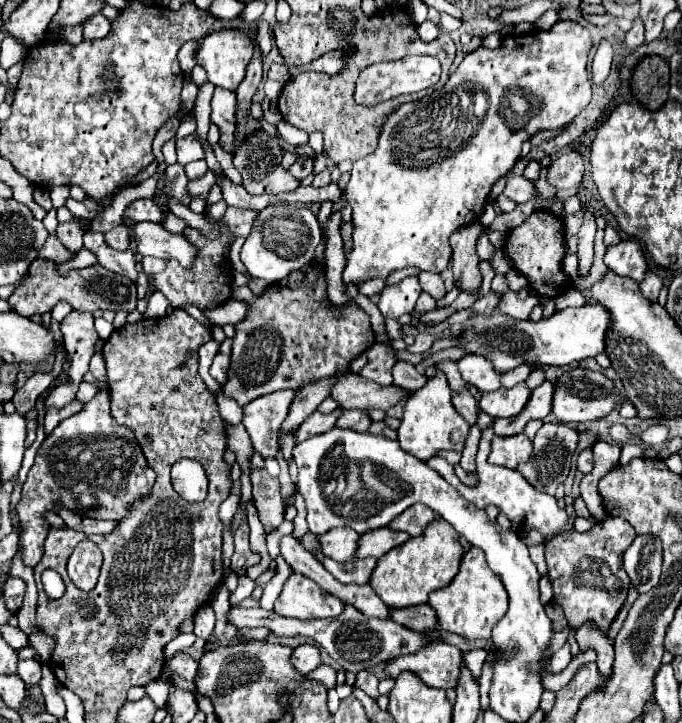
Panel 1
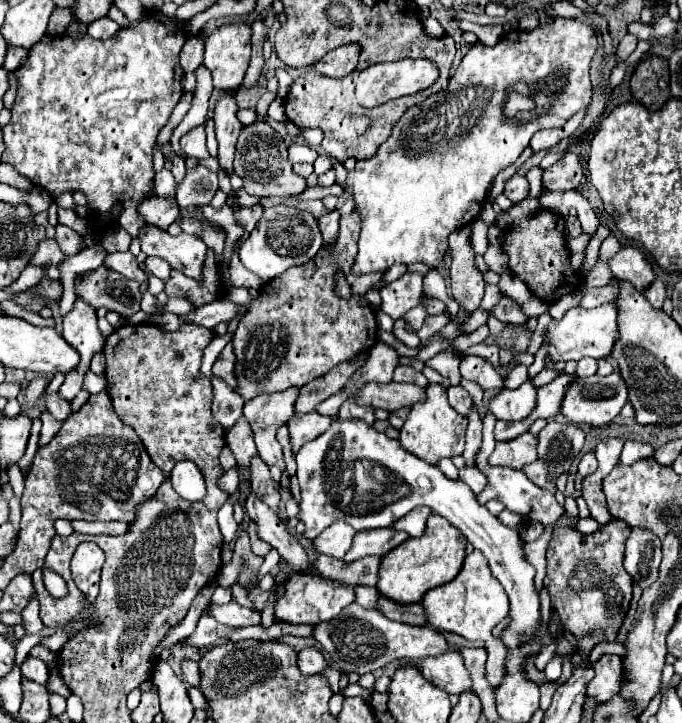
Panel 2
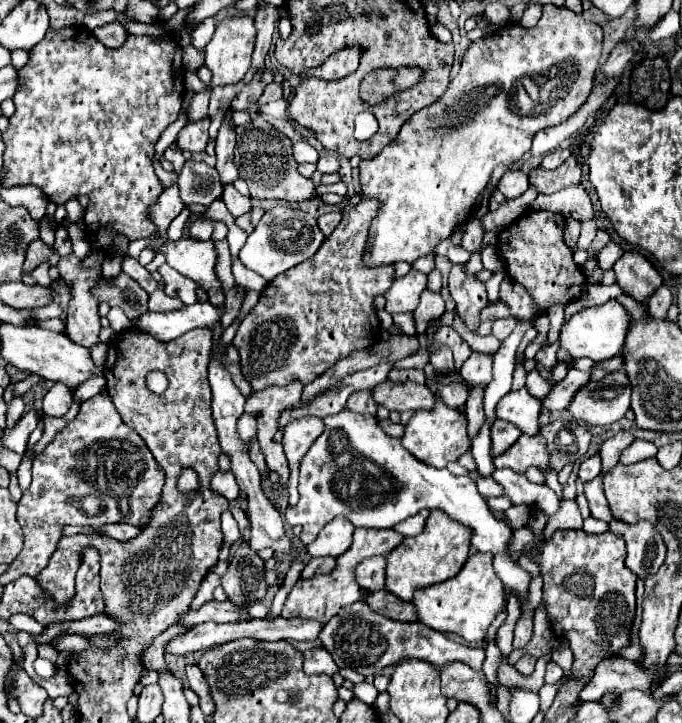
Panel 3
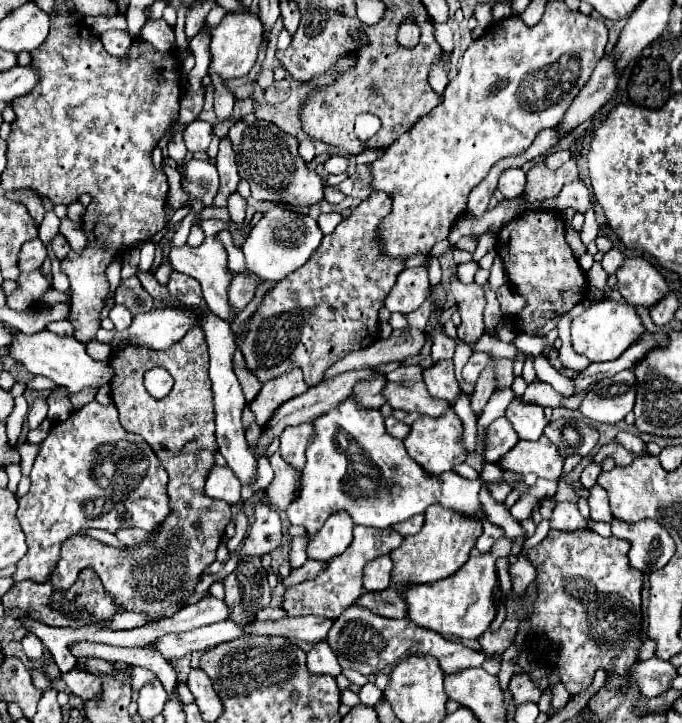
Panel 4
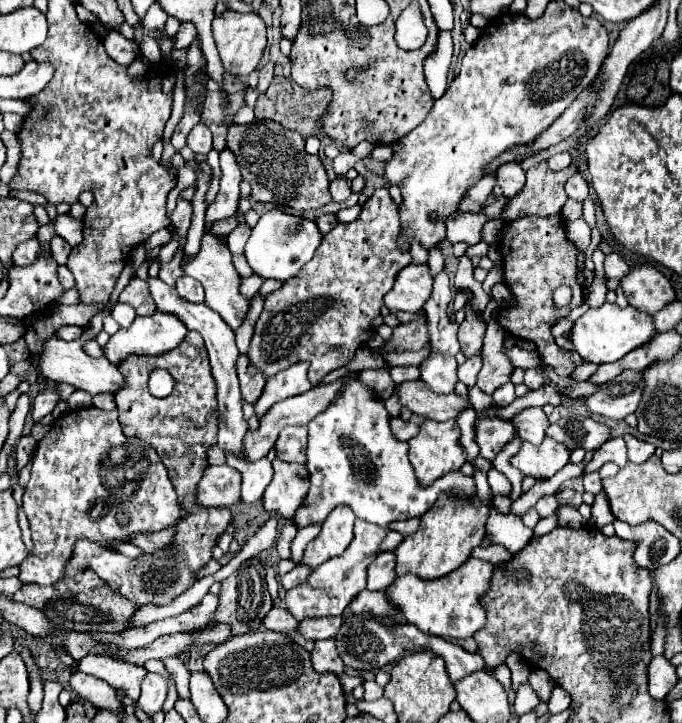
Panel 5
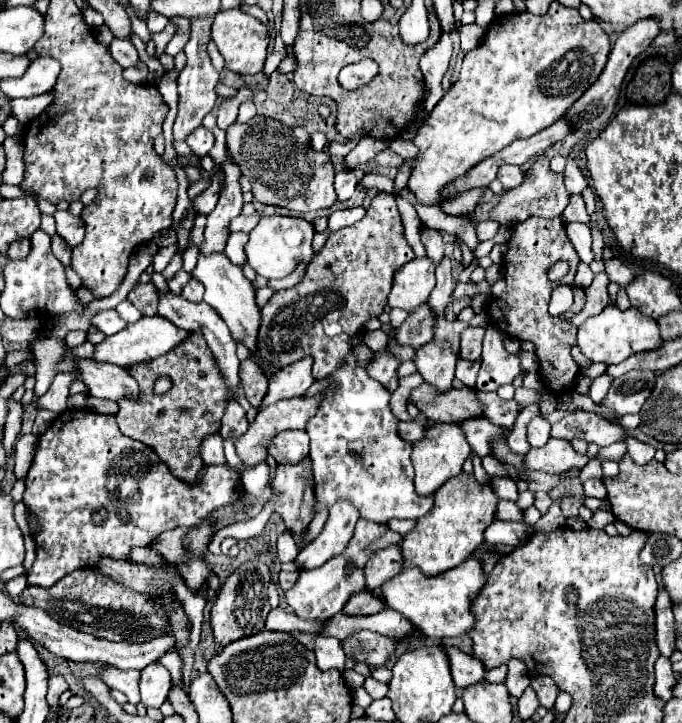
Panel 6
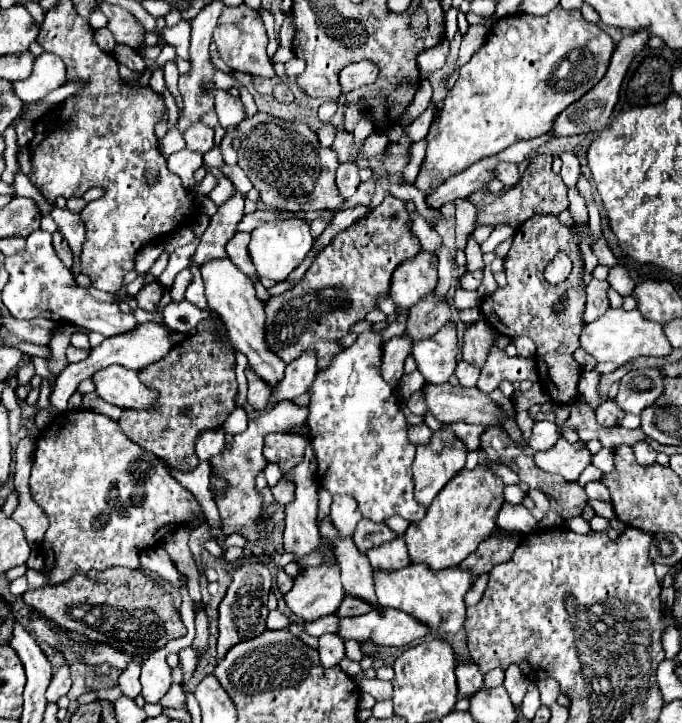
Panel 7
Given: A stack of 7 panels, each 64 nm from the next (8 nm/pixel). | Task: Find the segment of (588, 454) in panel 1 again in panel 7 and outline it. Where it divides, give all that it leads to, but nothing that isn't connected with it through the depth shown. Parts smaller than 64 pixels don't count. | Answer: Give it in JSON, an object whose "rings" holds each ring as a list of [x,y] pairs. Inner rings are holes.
{"rings":[[[588,482],[584,486],[584,490],[588,492],[588,498],[596,498],[596,500],[610,500],[608,496],[608,488],[602,482]]]}

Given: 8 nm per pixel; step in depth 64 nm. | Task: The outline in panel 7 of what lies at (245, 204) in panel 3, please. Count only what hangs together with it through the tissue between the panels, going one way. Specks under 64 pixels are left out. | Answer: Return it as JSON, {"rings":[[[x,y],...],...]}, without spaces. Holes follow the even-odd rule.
{"rings":[[[236,234],[226,244],[226,252],[228,252],[228,258],[232,260],[232,264],[236,264],[246,276],[256,276],[256,270],[248,256],[248,242],[250,242],[250,234]]]}

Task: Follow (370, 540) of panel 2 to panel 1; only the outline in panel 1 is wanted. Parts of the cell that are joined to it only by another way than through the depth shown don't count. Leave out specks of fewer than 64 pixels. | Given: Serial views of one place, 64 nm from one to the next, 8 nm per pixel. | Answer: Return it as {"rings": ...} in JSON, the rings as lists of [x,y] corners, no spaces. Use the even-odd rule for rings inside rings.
{"rings":[[[380,528],[380,530],[372,530],[360,536],[360,546],[356,552],[356,558],[382,558],[388,550],[392,550],[394,546],[400,546],[408,540],[410,536],[406,532],[394,532],[390,528]]]}

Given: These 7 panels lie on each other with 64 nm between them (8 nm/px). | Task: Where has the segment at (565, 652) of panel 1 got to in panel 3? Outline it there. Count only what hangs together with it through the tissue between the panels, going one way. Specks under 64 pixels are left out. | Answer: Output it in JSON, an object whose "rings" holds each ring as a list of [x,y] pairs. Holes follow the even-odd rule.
{"rings":[[[549,661],[546,666],[544,681],[546,684],[555,684],[563,676],[563,671],[559,665],[553,661]]]}

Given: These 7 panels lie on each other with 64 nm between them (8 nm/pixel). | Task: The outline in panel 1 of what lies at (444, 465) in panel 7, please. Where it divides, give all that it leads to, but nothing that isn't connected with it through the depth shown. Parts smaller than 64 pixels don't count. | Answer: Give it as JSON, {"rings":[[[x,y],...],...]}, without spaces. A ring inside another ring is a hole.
{"rings":[[[436,368],[436,374],[428,378],[428,382],[420,388],[410,392],[404,402],[404,416],[400,420],[398,442],[400,446],[420,460],[432,458],[438,450],[458,450],[462,452],[464,442],[468,438],[468,422],[456,412],[452,404],[452,392],[448,388],[446,376]]]}

